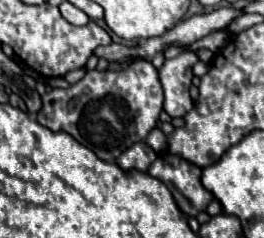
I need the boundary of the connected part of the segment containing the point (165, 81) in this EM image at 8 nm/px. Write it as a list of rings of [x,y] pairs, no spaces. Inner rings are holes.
[[[183,52],[177,58],[165,60],[165,64],[159,70],[161,86],[165,92],[163,110],[171,118],[181,118],[193,108],[193,100],[189,96],[189,86],[191,86],[195,62],[199,62],[195,52]]]

